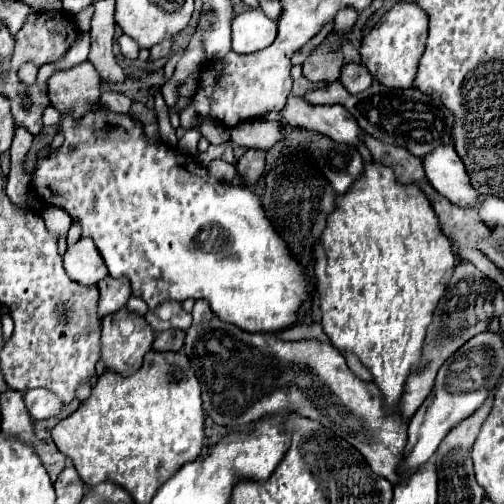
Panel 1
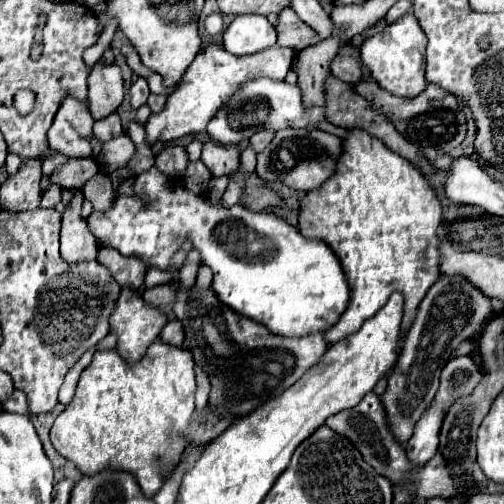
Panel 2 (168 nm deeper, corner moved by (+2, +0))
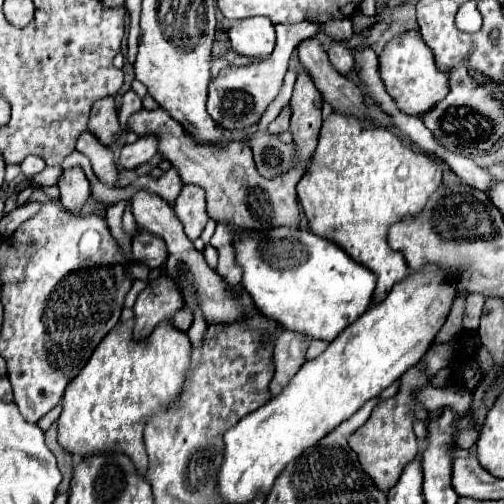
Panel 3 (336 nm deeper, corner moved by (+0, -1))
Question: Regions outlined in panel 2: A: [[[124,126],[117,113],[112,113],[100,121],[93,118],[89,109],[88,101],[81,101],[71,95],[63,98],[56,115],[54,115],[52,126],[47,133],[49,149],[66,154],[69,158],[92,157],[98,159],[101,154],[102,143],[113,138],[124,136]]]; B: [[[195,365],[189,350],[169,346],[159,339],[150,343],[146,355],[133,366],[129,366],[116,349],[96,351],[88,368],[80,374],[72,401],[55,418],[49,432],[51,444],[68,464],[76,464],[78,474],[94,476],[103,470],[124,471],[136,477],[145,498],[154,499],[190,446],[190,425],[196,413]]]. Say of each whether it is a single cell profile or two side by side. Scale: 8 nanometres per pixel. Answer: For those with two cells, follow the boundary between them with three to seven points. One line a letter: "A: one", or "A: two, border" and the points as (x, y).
A: two, border (97, 121), (92, 126), (92, 135), (101, 143)
B: one

